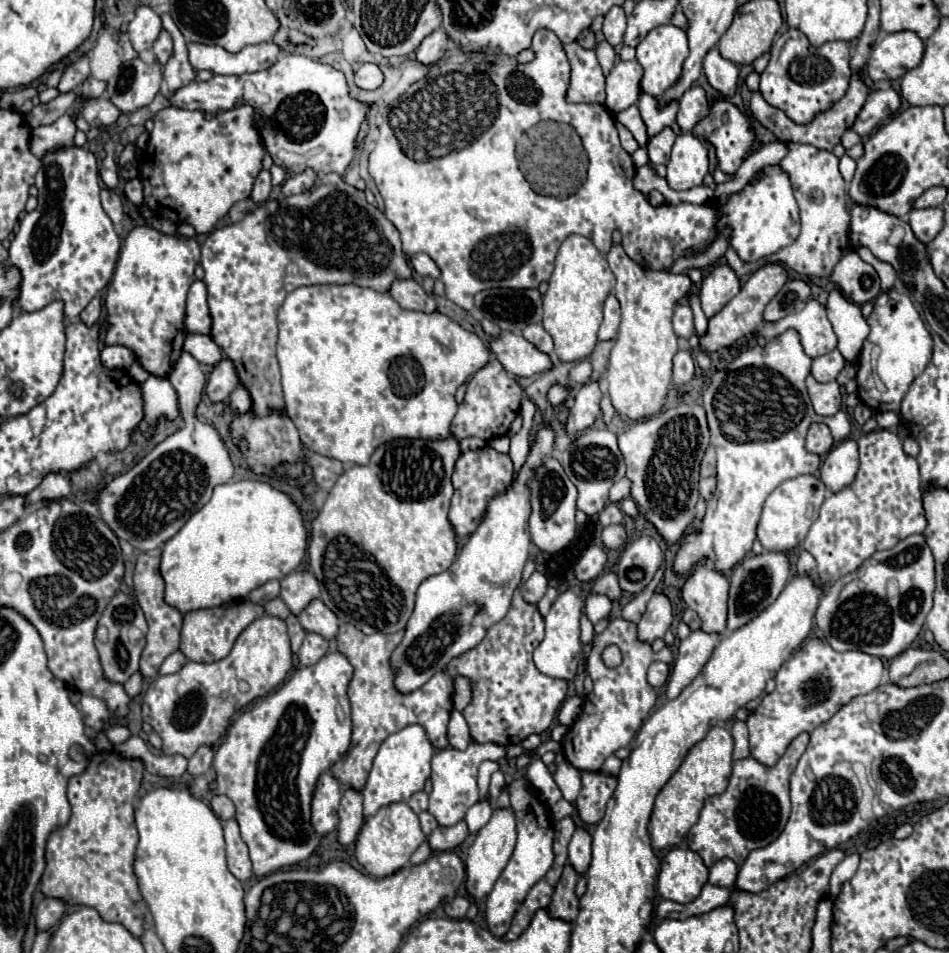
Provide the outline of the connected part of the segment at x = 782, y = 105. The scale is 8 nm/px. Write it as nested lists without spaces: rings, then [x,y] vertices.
[[[790,28],[772,46],[772,58],[760,74],[760,92],[768,104],[780,108],[790,120],[806,124],[816,112],[824,112],[832,100],[840,100],[848,90],[848,60],[848,42],[826,42],[814,48],[802,32]]]

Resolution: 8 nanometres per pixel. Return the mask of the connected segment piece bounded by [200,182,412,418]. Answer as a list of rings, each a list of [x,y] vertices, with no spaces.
[[[340,182],[314,186],[298,196],[268,200],[254,212],[246,214],[236,224],[222,226],[202,244],[204,284],[208,290],[208,308],[212,316],[212,340],[232,360],[242,386],[250,392],[252,414],[262,418],[272,412],[284,414],[284,396],[280,386],[280,368],[276,360],[276,312],[284,298],[300,288],[312,284],[356,284],[376,292],[388,292],[396,278],[412,278],[412,268],[400,254],[400,234],[388,220],[376,220],[372,206],[366,202],[362,190]]]

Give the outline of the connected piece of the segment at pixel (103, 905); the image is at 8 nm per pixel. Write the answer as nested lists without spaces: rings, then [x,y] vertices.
[[[96,752],[84,774],[72,776],[68,784],[68,802],[72,806],[70,822],[52,832],[46,846],[46,870],[40,882],[44,896],[62,898],[68,904],[84,904],[96,908],[102,920],[120,922],[134,936],[142,936],[142,924],[146,920],[146,902],[140,894],[134,874],[134,854],[138,844],[138,832],[134,824],[134,800],[142,782],[144,764],[140,760],[124,760],[116,752]]]

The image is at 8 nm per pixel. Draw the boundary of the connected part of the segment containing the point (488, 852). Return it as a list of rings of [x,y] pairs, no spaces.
[[[496,808],[492,814],[492,820],[476,834],[474,844],[468,850],[466,858],[466,892],[470,898],[484,898],[494,888],[494,882],[498,880],[500,872],[504,870],[504,864],[508,864],[508,856],[512,856],[516,844],[516,820],[512,820],[510,808]]]

